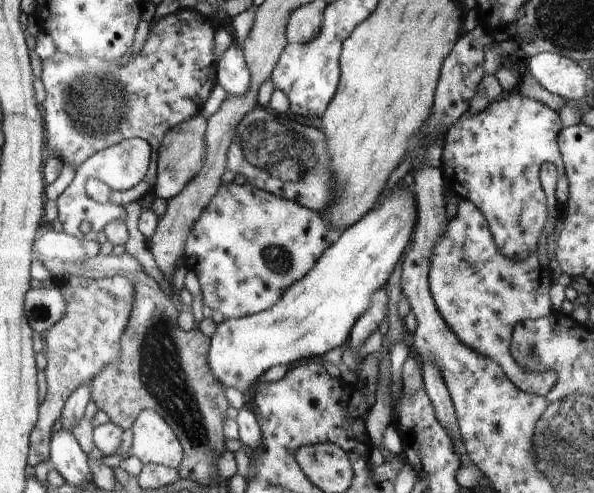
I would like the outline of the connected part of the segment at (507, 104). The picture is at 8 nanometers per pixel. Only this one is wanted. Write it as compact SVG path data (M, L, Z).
M515 90L492 100L478 114L465 111L444 134L439 170L445 189L459 199L470 200L483 212L497 248L512 261L522 261L535 252L546 225L546 194L539 178L542 164L554 164L558 172L559 204L568 199L568 178L561 150L557 150L559 130L557 111Z

